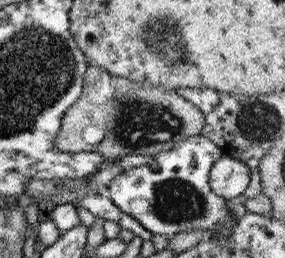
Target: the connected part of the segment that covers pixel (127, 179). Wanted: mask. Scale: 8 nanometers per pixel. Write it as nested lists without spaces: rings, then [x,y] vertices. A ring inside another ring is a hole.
[[[194,134],[171,150],[154,156],[156,168],[140,165],[115,175],[108,182],[106,196],[120,212],[151,233],[171,236],[185,230],[203,229],[209,234],[209,239],[226,240],[235,221],[226,211],[228,200],[214,195],[208,185],[212,163],[223,156],[209,139],[202,134]]]

